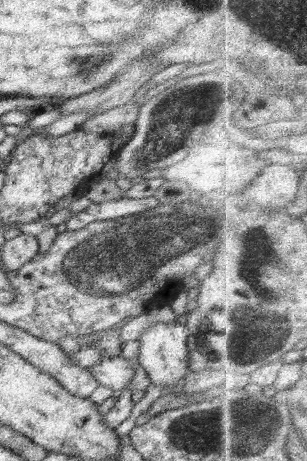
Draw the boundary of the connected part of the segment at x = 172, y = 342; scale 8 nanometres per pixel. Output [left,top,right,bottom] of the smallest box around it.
[138,320,190,393]

